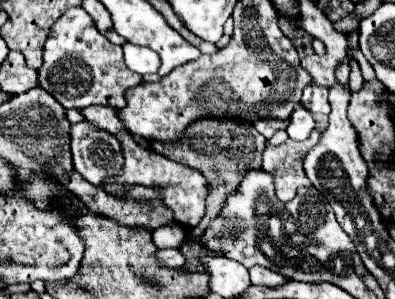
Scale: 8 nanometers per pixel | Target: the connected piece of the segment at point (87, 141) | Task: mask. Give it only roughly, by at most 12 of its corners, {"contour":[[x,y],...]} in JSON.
{"contour":[[71,124],[73,168],[101,186],[123,166],[109,132]]}

